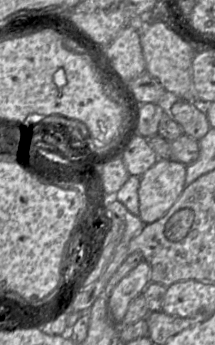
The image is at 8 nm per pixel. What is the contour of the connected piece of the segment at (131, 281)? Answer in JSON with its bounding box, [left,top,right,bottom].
[109,260,150,323]

